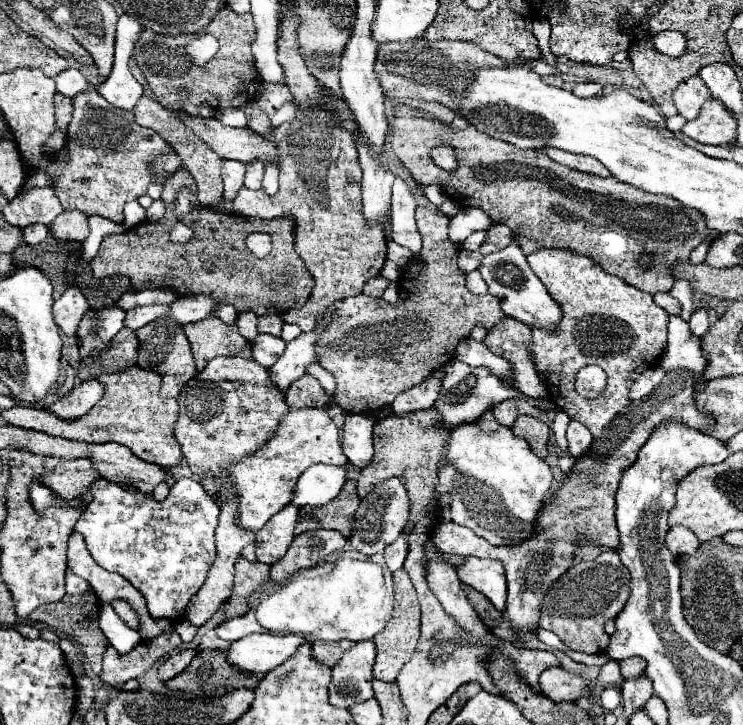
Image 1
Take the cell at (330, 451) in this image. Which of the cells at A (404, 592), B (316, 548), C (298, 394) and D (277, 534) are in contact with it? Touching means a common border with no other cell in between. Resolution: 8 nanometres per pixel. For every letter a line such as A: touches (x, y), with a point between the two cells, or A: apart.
A: apart
B: apart
C: touches (309, 406)
D: touches (272, 516)

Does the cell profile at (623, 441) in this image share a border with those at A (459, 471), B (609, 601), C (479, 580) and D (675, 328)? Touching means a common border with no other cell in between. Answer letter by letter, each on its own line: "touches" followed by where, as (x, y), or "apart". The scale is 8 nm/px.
A: touches (501, 545)
B: touches (548, 591)
C: touches (504, 571)
D: touches (690, 377)

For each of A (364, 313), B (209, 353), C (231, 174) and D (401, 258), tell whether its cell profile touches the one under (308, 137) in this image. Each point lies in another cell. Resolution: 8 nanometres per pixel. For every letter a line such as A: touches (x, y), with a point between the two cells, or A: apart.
A: touches (346, 297)
B: apart
C: touches (237, 195)
D: touches (386, 250)

